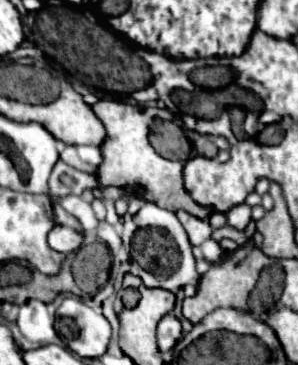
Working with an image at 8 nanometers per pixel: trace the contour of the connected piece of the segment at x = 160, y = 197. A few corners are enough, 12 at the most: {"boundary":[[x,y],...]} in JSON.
{"boundary":[[92,105],[106,127],[100,187],[116,185],[168,211],[206,219],[184,163],[148,141],[156,107]]}

